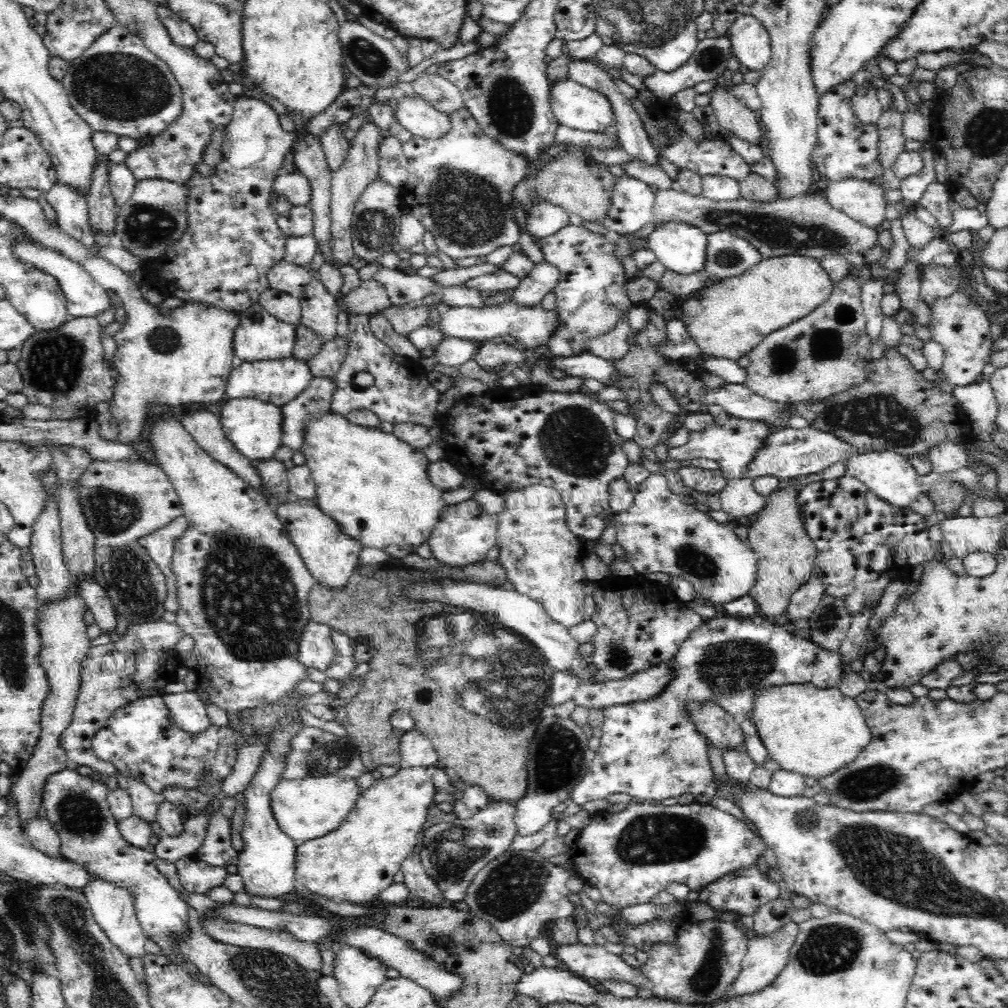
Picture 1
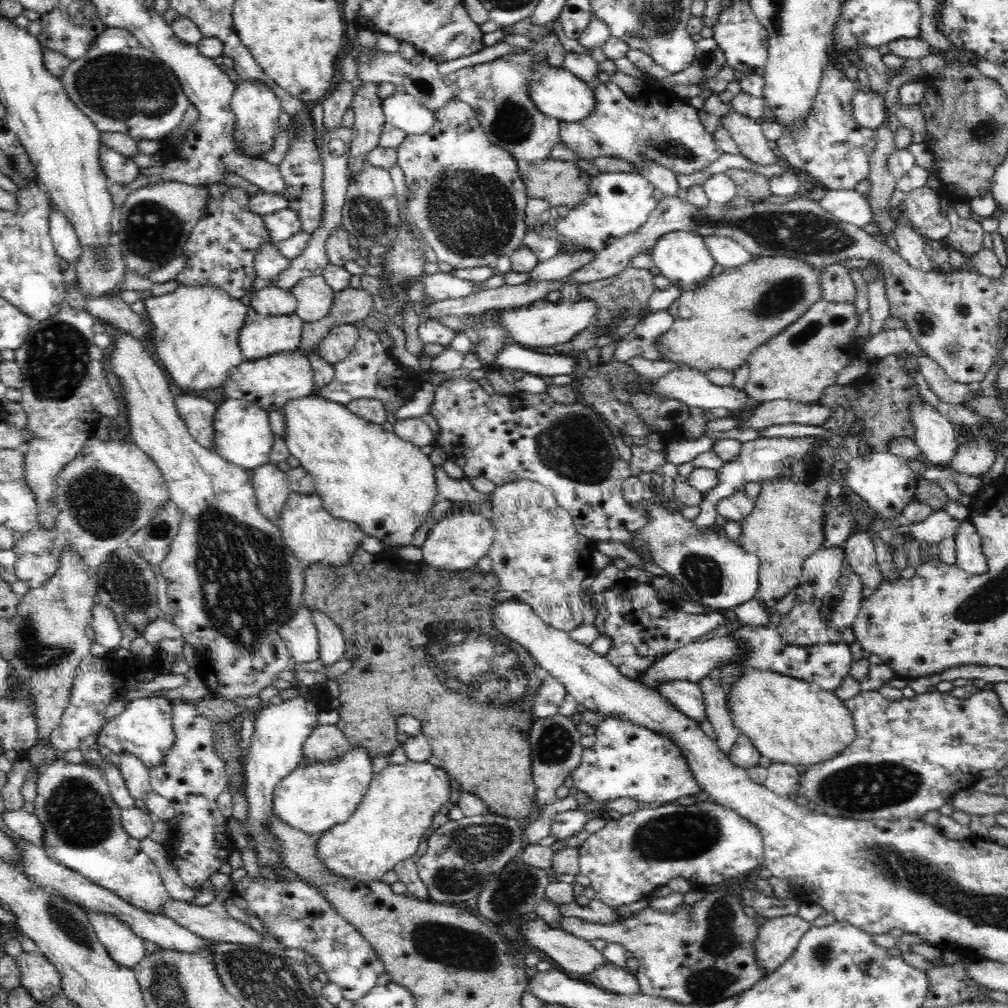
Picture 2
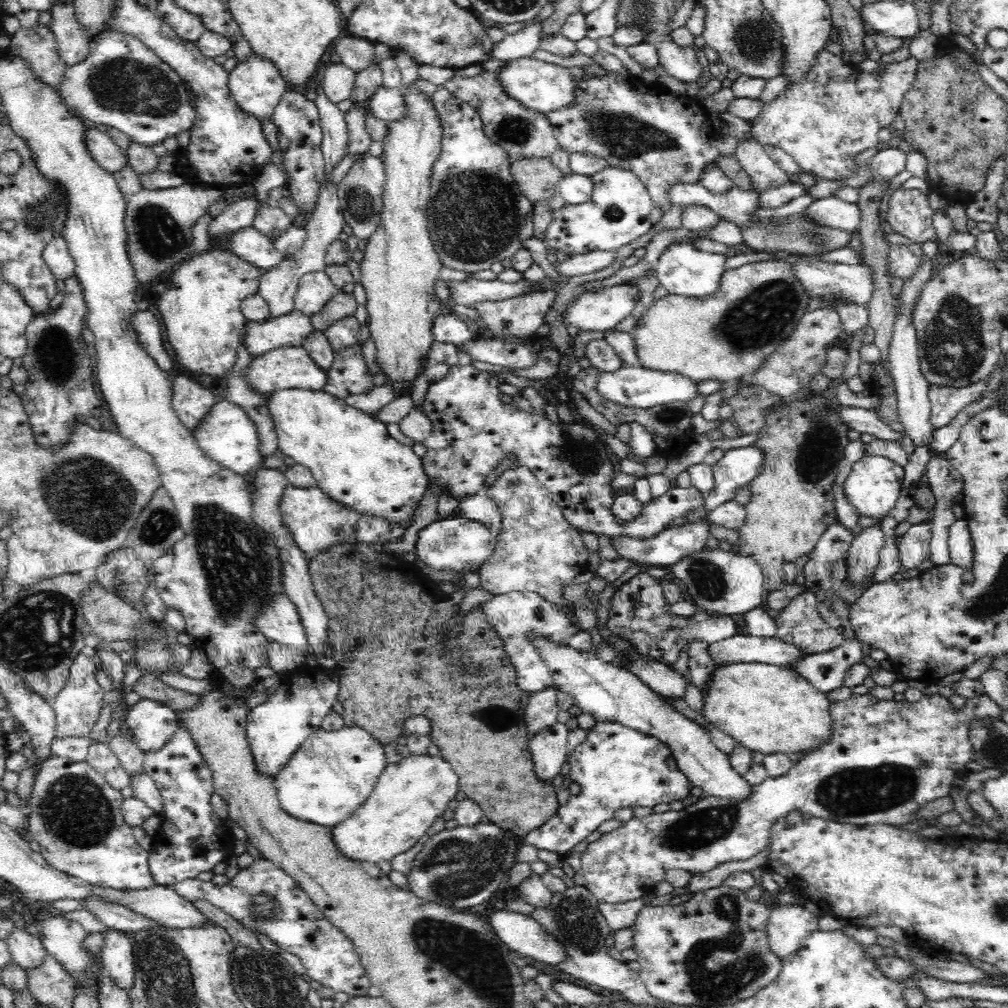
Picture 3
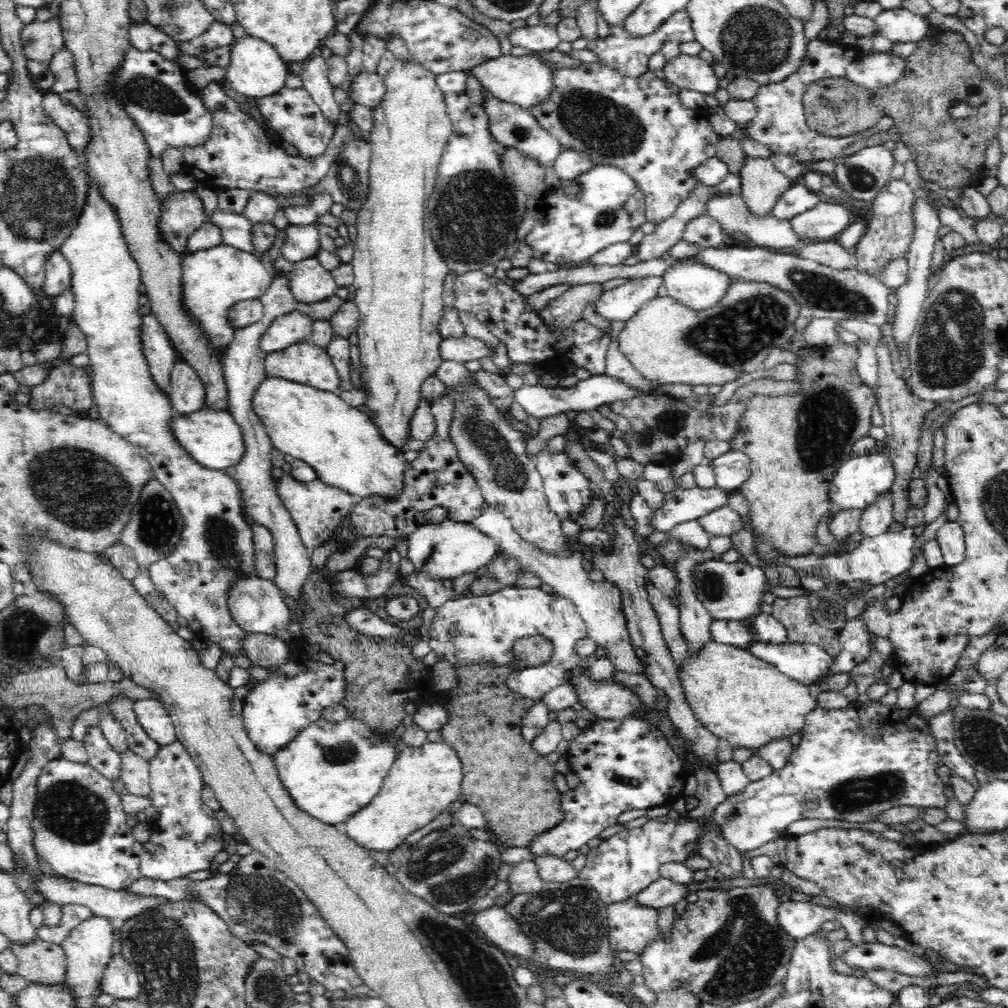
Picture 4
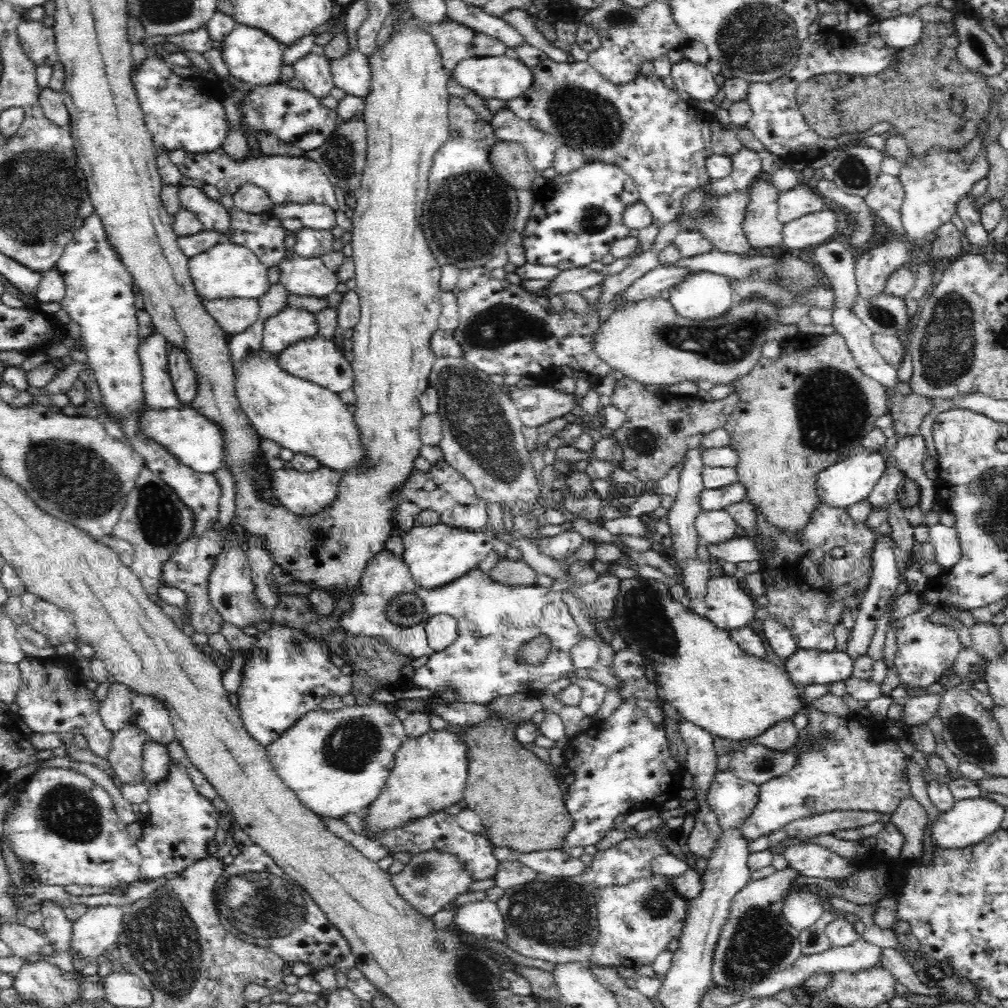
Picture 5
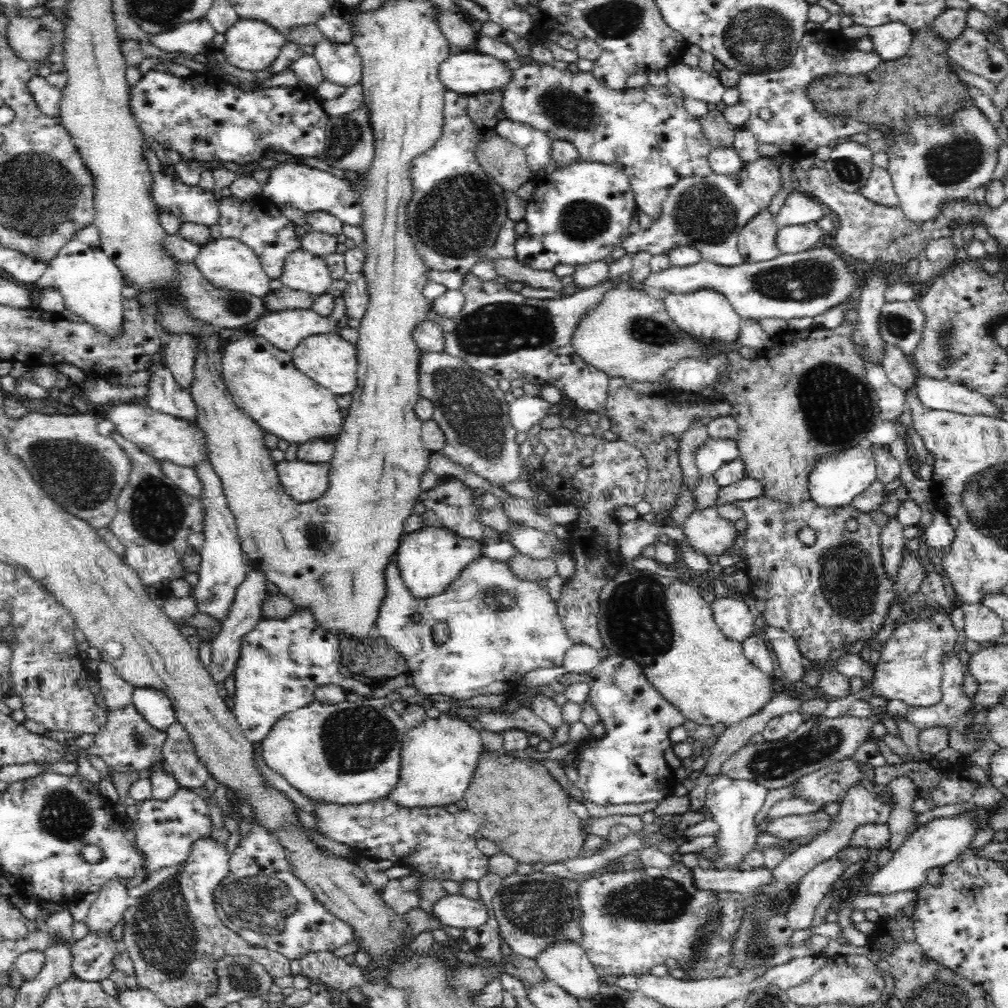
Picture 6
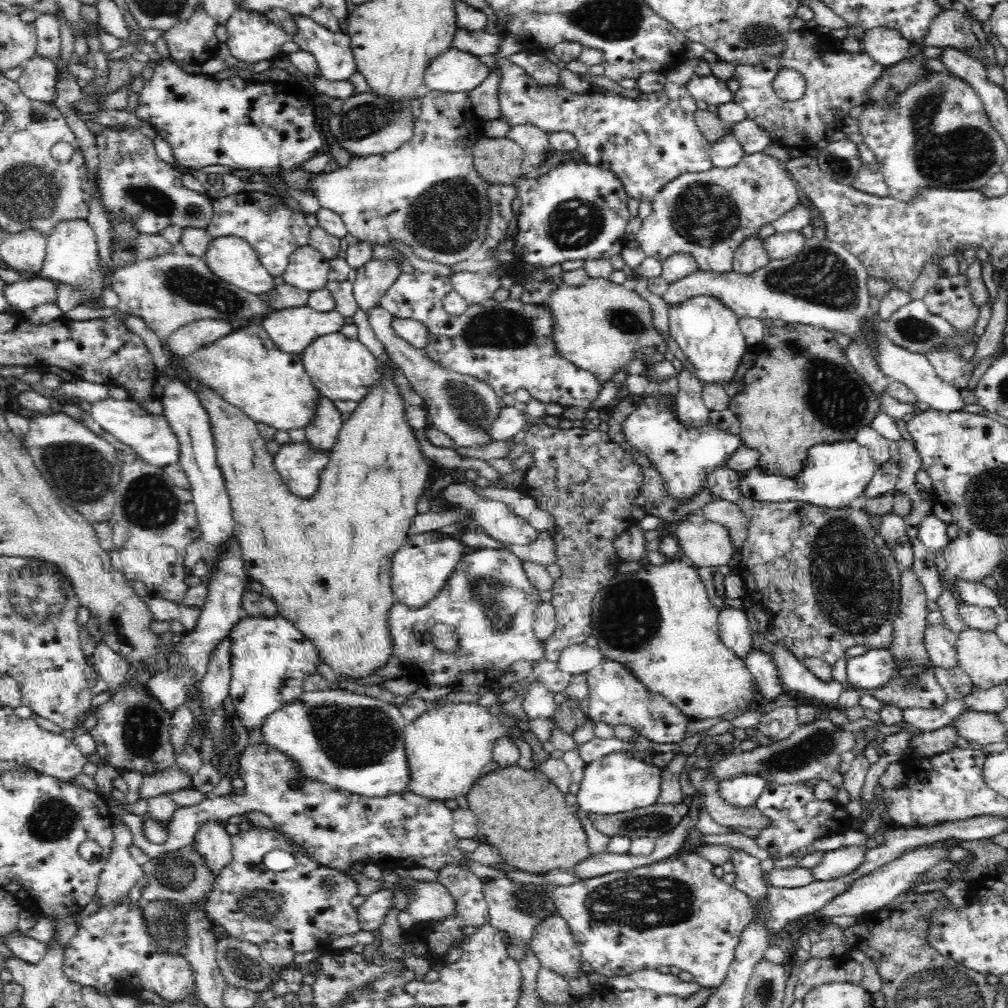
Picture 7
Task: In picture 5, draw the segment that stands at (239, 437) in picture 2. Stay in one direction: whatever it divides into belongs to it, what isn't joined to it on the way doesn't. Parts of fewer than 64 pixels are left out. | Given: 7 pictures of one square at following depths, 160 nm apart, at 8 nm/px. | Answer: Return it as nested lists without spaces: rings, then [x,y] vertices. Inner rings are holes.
[[[186,407],[180,409],[150,409],[139,415],[140,431],[148,439],[162,445],[168,452],[172,453],[178,460],[193,468],[200,474],[213,475],[223,467],[224,458],[224,431],[220,425],[207,420],[196,410]]]

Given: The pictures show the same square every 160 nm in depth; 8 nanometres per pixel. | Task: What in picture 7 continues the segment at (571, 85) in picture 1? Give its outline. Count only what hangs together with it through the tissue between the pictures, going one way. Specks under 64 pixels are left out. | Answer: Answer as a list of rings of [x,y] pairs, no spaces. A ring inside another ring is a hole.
[[[452,47],[430,60],[422,74],[422,82],[430,91],[468,93],[482,84],[490,73],[487,59]]]

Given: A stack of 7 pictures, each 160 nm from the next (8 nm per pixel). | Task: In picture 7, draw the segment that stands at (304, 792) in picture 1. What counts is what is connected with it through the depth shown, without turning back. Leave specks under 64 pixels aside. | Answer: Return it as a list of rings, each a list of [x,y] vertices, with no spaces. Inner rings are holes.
[[[344,689],[304,690],[302,696],[290,704],[282,704],[264,719],[261,732],[263,742],[297,762],[299,773],[308,780],[317,780],[330,788],[358,796],[388,796],[400,794],[410,782],[403,734],[406,719],[400,709],[378,698],[356,694]]]

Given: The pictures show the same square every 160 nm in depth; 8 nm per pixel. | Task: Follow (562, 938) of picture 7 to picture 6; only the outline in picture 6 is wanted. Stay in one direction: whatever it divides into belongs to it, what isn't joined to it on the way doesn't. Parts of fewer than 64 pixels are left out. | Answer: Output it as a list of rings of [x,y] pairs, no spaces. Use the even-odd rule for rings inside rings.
[[[559,939],[548,947],[535,959],[547,980],[553,980],[568,994],[594,1004],[596,1000],[591,998],[600,994],[598,978],[601,976],[583,947],[575,942]]]

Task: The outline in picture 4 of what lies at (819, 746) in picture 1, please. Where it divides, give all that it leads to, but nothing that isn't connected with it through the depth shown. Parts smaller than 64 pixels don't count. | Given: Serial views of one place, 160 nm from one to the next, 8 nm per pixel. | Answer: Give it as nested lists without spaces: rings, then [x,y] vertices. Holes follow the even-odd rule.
[[[710,640],[698,652],[688,650],[687,653],[689,657],[678,671],[686,701],[690,703],[698,722],[706,725],[718,738],[728,740],[734,748],[757,750],[773,740],[790,738],[795,732],[801,733],[806,724],[806,714],[818,707],[810,686],[782,674],[776,666],[750,654],[747,649]]]

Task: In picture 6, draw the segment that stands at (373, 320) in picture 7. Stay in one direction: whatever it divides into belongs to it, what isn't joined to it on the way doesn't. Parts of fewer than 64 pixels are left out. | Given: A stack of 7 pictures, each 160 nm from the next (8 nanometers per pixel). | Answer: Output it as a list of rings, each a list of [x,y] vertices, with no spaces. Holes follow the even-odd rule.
[[[423,352],[419,360],[418,391],[421,399],[434,404],[433,420],[445,434],[445,445],[441,452],[464,470],[482,477],[496,488],[504,489],[509,483],[522,479],[523,468],[520,467],[520,447],[516,443],[516,429],[510,423],[509,404],[506,403],[504,391],[494,378],[473,370],[465,360],[449,356],[446,353]]]

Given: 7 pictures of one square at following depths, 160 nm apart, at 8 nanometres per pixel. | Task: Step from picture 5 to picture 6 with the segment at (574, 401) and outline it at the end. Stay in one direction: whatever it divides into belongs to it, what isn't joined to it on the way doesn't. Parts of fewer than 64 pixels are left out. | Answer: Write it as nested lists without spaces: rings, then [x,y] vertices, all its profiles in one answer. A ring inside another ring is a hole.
[[[522,395],[509,404],[510,423],[516,432],[527,432],[539,424],[547,415],[552,404],[542,396]]]

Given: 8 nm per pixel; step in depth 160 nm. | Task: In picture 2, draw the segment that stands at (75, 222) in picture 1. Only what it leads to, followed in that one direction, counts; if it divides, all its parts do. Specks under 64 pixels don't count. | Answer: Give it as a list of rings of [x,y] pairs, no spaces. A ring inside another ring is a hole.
[[[52,204],[49,216],[49,235],[51,236],[54,251],[58,258],[67,260],[70,264],[78,262],[82,254],[82,243],[78,243],[78,235],[74,233],[72,224],[68,223],[64,213]]]

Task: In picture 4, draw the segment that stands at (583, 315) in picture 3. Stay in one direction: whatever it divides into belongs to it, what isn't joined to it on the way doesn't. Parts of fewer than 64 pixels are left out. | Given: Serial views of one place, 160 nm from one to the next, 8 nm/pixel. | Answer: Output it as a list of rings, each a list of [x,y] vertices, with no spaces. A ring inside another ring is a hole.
[[[646,276],[628,279],[628,282],[604,291],[596,302],[594,310],[610,322],[626,322],[636,314],[646,302],[657,297],[663,278]]]

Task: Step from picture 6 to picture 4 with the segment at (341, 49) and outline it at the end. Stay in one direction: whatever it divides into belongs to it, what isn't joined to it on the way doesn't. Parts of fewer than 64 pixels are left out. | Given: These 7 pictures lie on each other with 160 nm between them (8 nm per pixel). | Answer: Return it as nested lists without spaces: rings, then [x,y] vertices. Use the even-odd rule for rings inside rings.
[[[362,70],[356,76],[352,76],[350,84],[350,97],[357,104],[368,108],[376,108],[382,102],[382,96],[386,94],[386,83],[377,72]]]

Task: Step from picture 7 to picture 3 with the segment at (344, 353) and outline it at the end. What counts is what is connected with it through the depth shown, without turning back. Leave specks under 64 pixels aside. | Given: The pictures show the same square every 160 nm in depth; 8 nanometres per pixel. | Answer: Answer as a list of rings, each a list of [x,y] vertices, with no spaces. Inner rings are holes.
[[[286,347],[270,350],[266,354],[254,357],[250,366],[244,370],[244,381],[250,389],[259,392],[261,396],[268,400],[272,392],[283,389],[309,389],[312,391],[322,391],[328,380],[327,372],[322,371],[320,366],[310,358],[310,354],[302,347]]]

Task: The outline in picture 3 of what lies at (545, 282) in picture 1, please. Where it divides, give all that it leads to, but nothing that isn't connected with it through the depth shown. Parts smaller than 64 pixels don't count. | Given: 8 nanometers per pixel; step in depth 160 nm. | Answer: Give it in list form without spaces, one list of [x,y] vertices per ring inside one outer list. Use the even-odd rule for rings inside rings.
[[[592,251],[576,256],[566,257],[563,261],[553,264],[555,271],[563,278],[578,276],[579,274],[590,274],[610,266],[616,258],[616,252]]]

